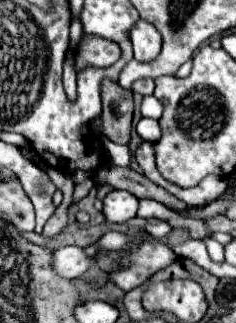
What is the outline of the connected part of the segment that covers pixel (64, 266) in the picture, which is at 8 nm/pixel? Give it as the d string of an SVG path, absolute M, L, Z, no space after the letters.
M64 246L54 252L54 270L68 280L80 278L92 264L96 264L98 256L88 256L80 246Z

